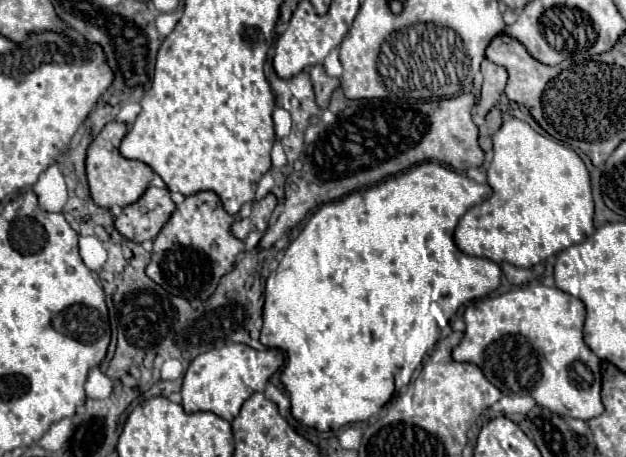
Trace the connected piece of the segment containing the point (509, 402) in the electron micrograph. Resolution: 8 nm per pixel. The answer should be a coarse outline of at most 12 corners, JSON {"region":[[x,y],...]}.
{"region":[[503,395],[501,413],[529,413],[535,407],[531,397]]}

